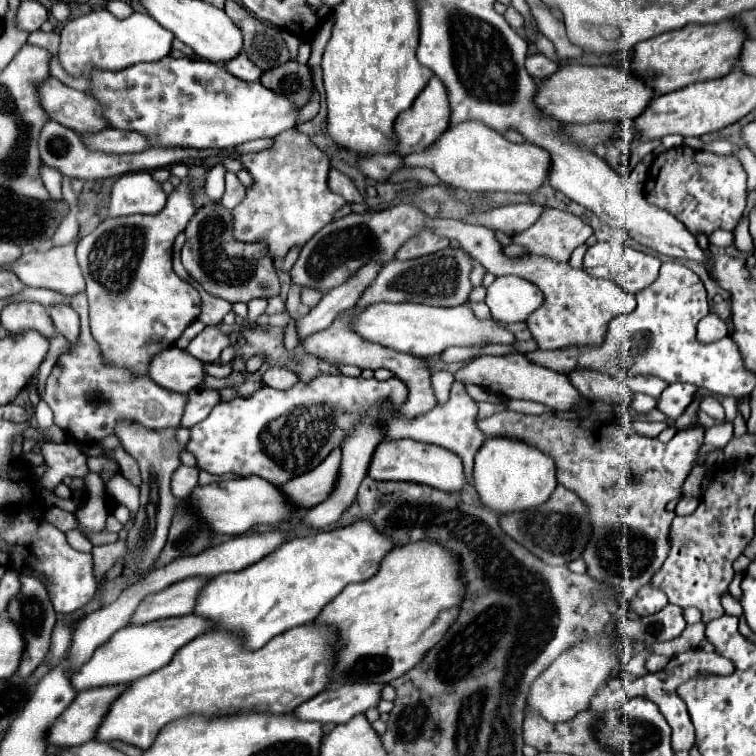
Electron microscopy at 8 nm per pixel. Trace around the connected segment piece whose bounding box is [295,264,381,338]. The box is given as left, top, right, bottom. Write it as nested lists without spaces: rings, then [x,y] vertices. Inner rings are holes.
[[[367,264],[363,266],[363,270],[359,270],[353,278],[349,278],[345,284],[337,286],[335,290],[327,292],[321,302],[301,320],[295,322],[295,328],[297,328],[297,334],[301,338],[307,338],[309,334],[313,332],[319,332],[319,330],[325,330],[327,326],[331,326],[331,322],[335,320],[335,316],[339,312],[343,312],[345,308],[351,308],[355,306],[355,298],[361,296],[365,284],[371,284],[371,280],[377,276],[381,266],[375,266],[375,264]]]

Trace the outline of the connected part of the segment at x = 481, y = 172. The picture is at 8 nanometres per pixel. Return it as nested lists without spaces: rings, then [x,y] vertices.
[[[459,122],[431,146],[405,156],[407,166],[431,168],[445,184],[469,192],[535,192],[547,180],[549,154],[531,144],[513,144],[483,122]]]

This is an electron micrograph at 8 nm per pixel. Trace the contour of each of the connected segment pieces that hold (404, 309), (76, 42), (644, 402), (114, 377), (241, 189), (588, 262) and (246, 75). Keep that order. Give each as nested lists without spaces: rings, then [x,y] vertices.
[[[375,304],[369,306],[363,314],[355,318],[353,324],[357,334],[363,334],[365,340],[383,344],[387,348],[407,352],[413,356],[429,358],[437,356],[449,346],[471,346],[471,348],[483,348],[487,344],[513,344],[515,336],[501,324],[497,324],[493,318],[479,320],[469,304],[461,304],[455,308],[435,308],[425,304]]]
[[[109,10],[89,12],[81,18],[69,20],[61,30],[59,60],[67,74],[83,76],[87,70],[123,70],[139,62],[157,62],[171,52],[173,32],[165,30],[149,14],[133,12],[129,18],[115,18]]]
[[[635,394],[633,404],[631,404],[631,410],[639,412],[639,414],[647,414],[647,412],[655,410],[655,404],[657,404],[657,400],[655,400],[655,398],[645,396],[645,394]]]
[[[83,292],[73,296],[71,306],[81,318],[79,342],[59,358],[41,394],[41,398],[47,402],[47,406],[55,414],[55,424],[65,432],[67,438],[79,444],[101,442],[103,438],[115,434],[111,426],[115,426],[121,420],[139,422],[147,430],[177,428],[181,422],[187,396],[169,392],[157,386],[151,378],[133,378],[127,370],[119,370],[103,364],[99,346],[89,334],[87,296]]]
[[[227,172],[225,174],[225,184],[227,184],[227,190],[225,190],[225,196],[221,200],[221,204],[227,208],[227,210],[233,210],[245,196],[245,186],[239,182],[239,178],[233,174],[233,172]]]
[[[597,242],[595,246],[591,246],[591,248],[587,250],[587,254],[585,254],[585,260],[583,260],[585,268],[605,264],[605,262],[607,262],[607,256],[609,256],[609,250],[611,250],[611,246],[605,244],[605,242]]]
[[[239,54],[239,58],[233,58],[231,62],[225,62],[227,72],[231,72],[235,78],[245,80],[245,82],[255,82],[261,78],[261,70],[249,62],[247,54]]]

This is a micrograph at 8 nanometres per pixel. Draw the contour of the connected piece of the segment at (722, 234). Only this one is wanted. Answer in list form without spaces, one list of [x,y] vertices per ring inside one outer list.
[[[717,230],[717,232],[713,232],[713,234],[711,234],[709,242],[711,242],[711,244],[715,244],[715,246],[723,246],[723,248],[727,248],[727,246],[731,246],[731,244],[735,242],[735,236],[733,236],[733,232]]]

